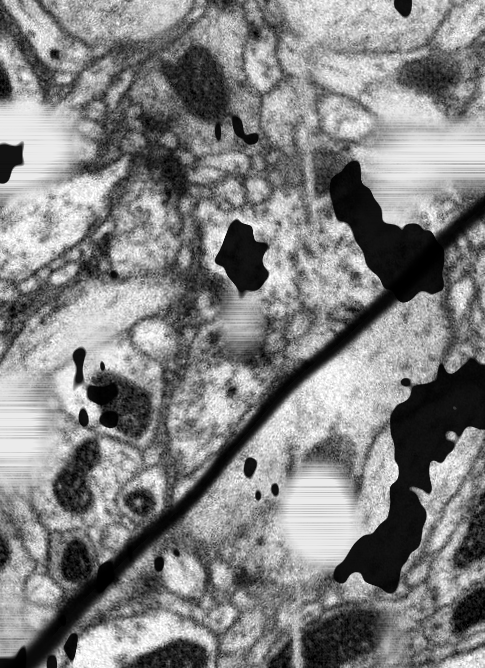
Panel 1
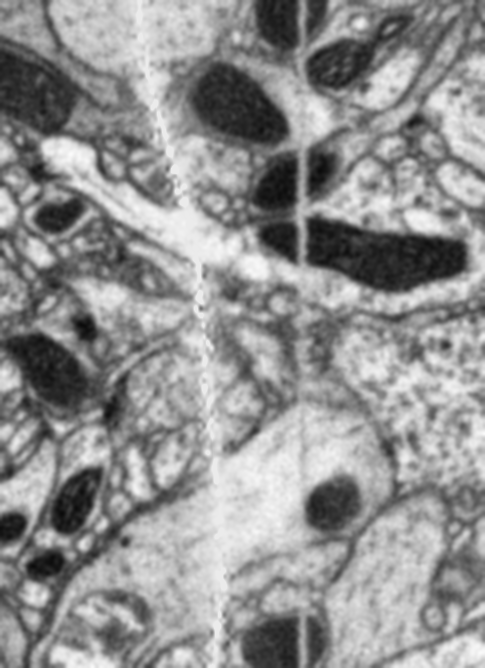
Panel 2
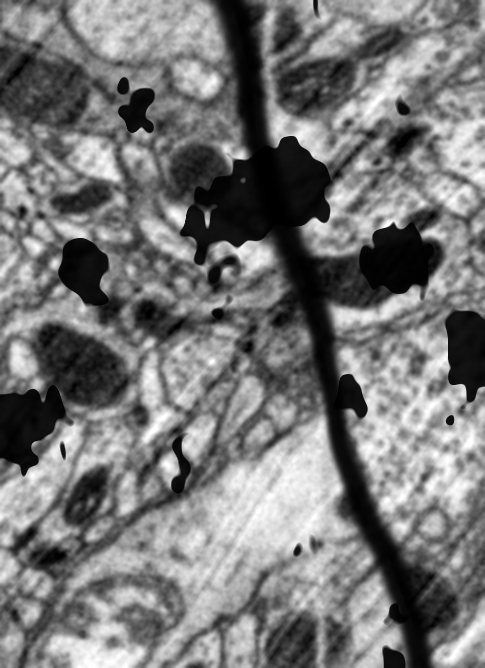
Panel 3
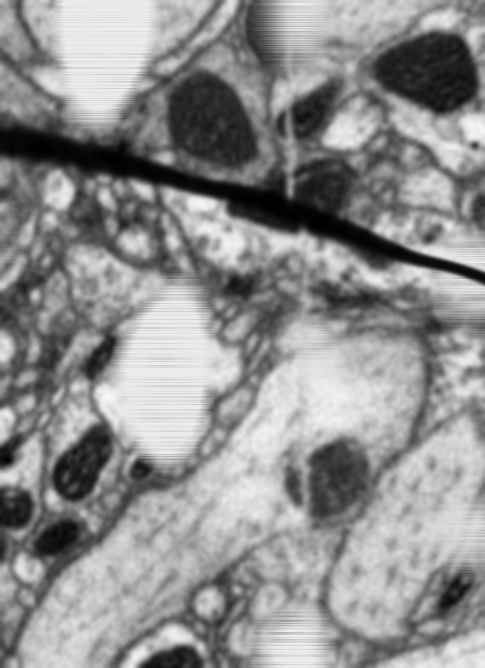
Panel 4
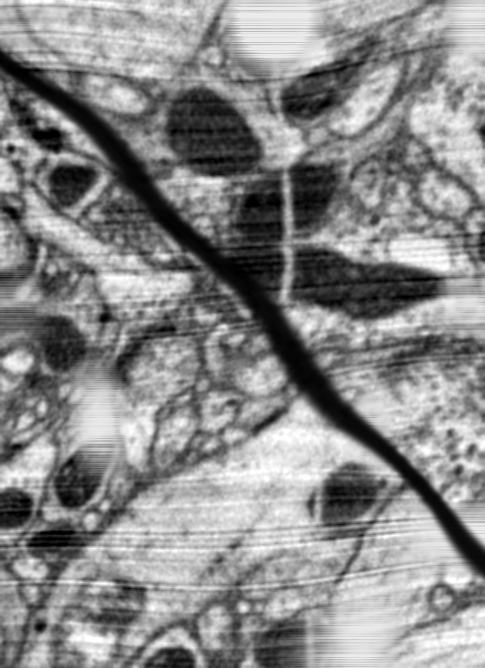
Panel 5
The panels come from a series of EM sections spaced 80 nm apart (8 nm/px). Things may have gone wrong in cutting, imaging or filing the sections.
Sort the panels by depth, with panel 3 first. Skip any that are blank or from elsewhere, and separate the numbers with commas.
3, 2, 5, 4, 1

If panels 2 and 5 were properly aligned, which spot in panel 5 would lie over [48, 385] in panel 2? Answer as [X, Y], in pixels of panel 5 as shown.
[63, 366]

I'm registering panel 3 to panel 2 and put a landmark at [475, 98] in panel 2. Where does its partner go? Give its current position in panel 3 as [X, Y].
[463, 112]

